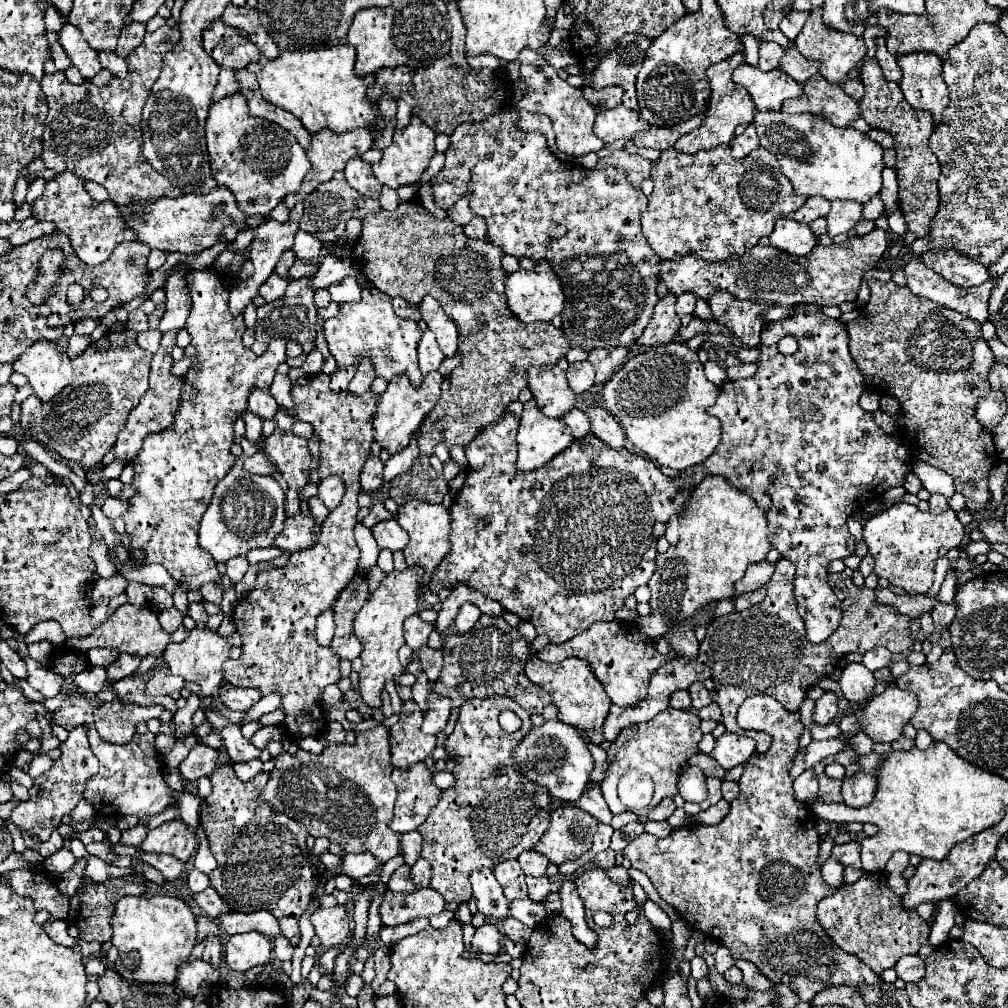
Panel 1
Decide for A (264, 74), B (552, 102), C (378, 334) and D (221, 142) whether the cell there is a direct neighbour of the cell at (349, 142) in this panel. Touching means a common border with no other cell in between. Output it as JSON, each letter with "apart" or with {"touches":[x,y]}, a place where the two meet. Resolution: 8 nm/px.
{"A":{"touches":[343,132]},"B":"apart","C":"apart","D":{"touches":[308,171]}}

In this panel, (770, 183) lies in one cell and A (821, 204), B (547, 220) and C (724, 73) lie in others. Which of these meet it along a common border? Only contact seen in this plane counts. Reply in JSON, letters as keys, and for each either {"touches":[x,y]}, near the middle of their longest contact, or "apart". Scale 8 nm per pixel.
{"A":{"touches":[800,206]},"B":{"touches":[644,235]},"C":{"touches":[700,149]}}

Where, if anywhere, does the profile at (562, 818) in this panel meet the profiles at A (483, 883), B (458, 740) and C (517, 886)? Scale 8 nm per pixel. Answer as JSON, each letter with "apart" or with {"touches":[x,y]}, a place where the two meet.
{"A":"apart","B":{"touches":[546,829]},"C":"apart"}

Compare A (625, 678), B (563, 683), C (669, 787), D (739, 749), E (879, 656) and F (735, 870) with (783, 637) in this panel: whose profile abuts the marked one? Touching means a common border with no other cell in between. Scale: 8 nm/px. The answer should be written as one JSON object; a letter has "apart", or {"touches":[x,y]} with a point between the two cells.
{"A":{"touches":[645,690]},"B":{"touches":[603,722]},"C":{"touches":[654,716]},"D":{"touches":[746,736]},"E":{"touches":[880,646]},"F":{"touches":[761,730]}}

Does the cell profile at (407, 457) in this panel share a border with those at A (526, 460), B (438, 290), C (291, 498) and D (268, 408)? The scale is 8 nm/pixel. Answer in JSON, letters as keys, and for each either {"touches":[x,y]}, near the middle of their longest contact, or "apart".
{"A":"apart","B":{"touches":[417,445]},"C":"apart","D":"apart"}

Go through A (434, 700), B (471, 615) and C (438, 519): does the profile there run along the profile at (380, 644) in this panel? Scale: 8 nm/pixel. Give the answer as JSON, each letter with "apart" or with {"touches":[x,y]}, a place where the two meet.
{"A":"apart","B":"apart","C":{"touches":[419,567]}}

